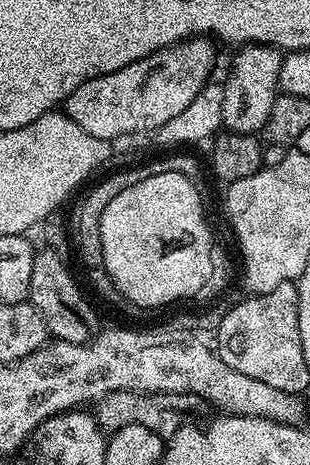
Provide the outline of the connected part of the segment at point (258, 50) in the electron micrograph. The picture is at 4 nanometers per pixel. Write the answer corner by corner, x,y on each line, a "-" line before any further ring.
265,44
243,45
233,62
231,77
223,83
222,122
227,131
256,134
263,131
278,97
281,51

